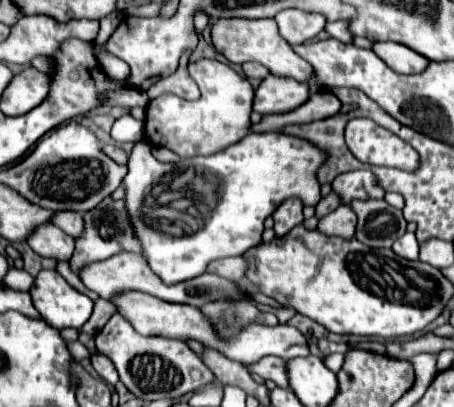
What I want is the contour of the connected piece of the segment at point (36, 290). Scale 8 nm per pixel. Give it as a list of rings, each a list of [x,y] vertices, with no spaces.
[[[39,271],[29,293],[35,309],[55,329],[81,329],[91,317],[93,301],[87,295],[75,291],[57,271]]]

